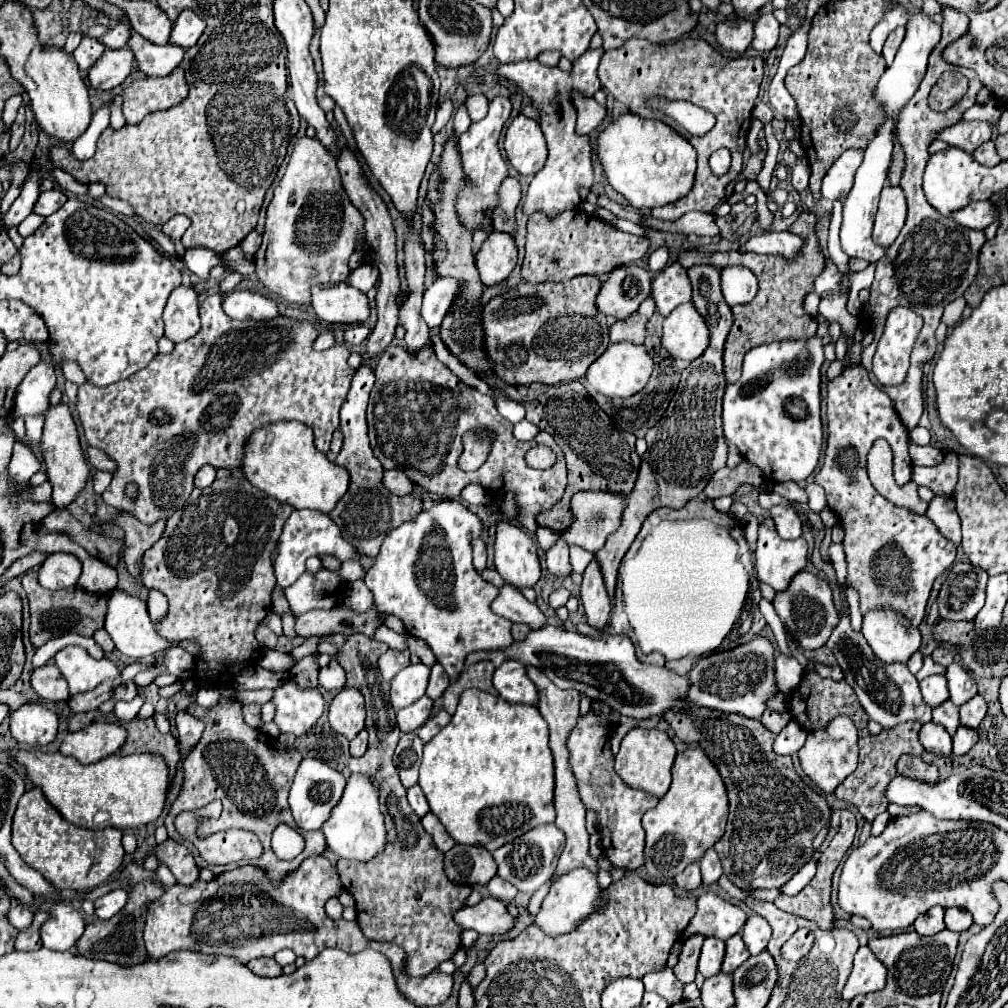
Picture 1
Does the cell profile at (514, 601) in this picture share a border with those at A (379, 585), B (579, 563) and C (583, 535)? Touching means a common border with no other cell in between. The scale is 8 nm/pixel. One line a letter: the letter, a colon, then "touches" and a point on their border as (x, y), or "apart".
A: touches (495, 612)
B: apart
C: apart

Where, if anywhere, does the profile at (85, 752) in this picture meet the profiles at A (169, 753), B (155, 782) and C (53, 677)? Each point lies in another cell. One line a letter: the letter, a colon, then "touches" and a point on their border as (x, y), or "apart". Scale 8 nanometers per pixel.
A: touches (126, 737)
B: touches (86, 764)
C: apart

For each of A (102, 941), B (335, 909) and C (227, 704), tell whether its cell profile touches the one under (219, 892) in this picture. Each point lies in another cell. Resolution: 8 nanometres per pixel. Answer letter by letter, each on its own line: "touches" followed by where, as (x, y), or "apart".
A: touches (144, 923)
B: touches (325, 910)
C: touches (267, 871)

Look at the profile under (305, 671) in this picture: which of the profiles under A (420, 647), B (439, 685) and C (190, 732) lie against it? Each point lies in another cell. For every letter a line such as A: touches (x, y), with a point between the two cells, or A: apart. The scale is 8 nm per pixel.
A: apart
B: apart
C: apart

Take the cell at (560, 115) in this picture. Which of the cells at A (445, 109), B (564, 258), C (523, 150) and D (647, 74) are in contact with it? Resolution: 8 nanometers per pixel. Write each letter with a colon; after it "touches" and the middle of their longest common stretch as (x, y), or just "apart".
A: apart
B: touches (555, 216)
C: touches (547, 149)
D: touches (597, 71)

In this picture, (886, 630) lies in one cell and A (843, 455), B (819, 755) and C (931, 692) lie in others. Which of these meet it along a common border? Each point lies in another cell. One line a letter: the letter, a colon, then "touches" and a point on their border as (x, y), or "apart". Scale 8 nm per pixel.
A: touches (895, 611)
B: apart
C: apart

